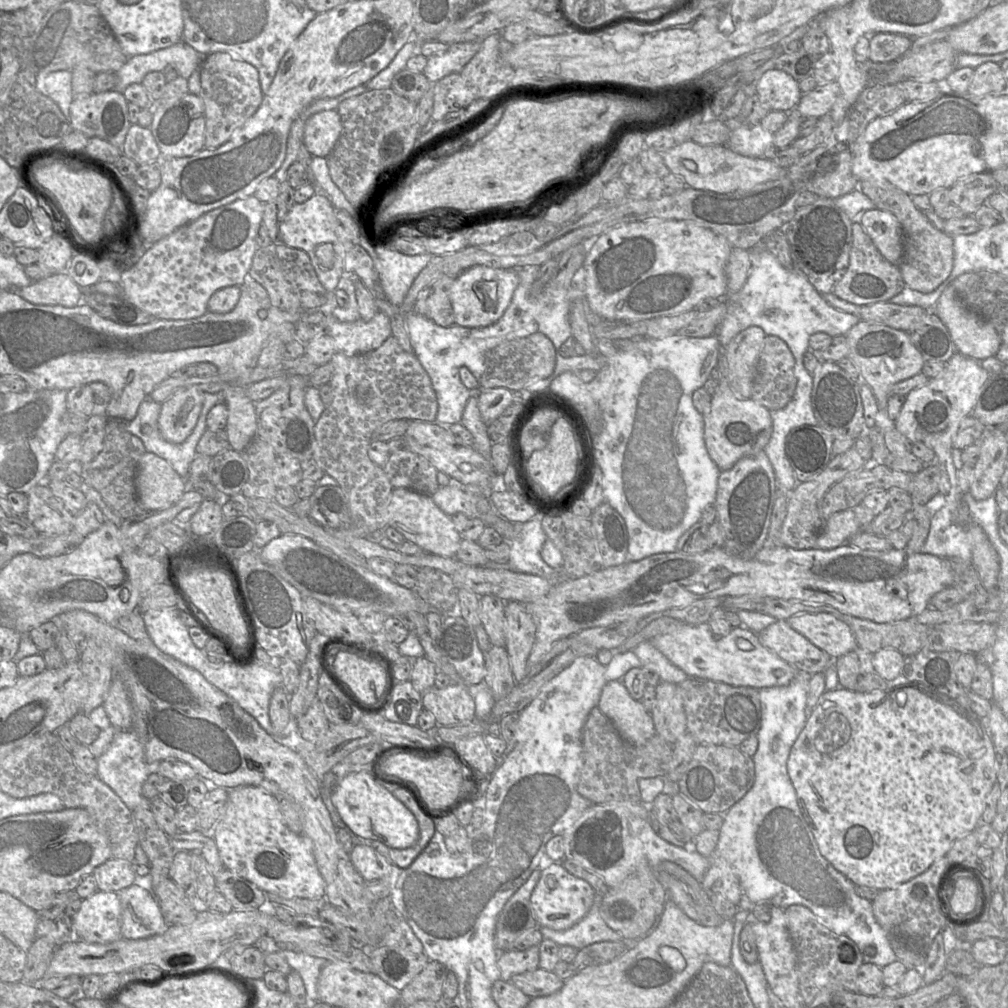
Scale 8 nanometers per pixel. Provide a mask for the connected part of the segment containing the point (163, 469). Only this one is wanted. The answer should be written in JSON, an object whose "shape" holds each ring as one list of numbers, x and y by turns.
{"shape":[[146,452,139,460,135,478,141,505,150,512,173,505,187,490,187,482,163,458]]}

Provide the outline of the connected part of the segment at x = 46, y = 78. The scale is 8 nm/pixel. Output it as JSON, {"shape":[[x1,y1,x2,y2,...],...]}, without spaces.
{"shape":[[71,70,39,73,36,75,37,90,52,99,67,118,69,118,70,105,75,98,71,80]]}

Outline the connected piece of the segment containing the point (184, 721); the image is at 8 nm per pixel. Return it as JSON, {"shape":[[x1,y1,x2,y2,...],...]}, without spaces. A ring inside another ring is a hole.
{"shape":[[83,610,63,613,55,620,64,631,77,629,86,638,94,639,107,653,114,676,123,681,128,691,132,706,131,729,136,732,143,745,147,763,157,765,165,759,179,759,192,766,200,778,210,779,218,787,234,789,255,786,272,795,290,796,302,810,303,834,312,841,316,863,326,883,326,898,346,913,369,913,372,904,380,899,367,897,367,882,338,841,336,826,321,796,320,780,296,750,275,740,236,701,209,683,198,671,160,651,149,637,142,614,138,611,113,622,106,622]]}

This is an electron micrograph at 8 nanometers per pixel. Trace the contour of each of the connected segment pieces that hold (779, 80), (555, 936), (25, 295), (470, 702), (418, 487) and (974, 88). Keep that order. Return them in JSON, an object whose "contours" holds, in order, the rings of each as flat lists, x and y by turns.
{"contours":[[[779,69,765,71,754,85,754,93,770,110,783,112,794,110,802,97,798,81]],[[599,900,583,919,567,930,557,931,545,926,539,926,538,929,545,939,551,939,559,946,572,946,577,950,597,942,623,940,622,935,603,920]],[[66,273,53,274,43,280,32,282,27,287,8,291,15,291,20,297,32,304,60,305,65,307,79,305,83,301,84,292,84,290,80,288]],[[453,682,440,689,435,686,421,694,423,707,432,713,439,726,450,726,476,718,475,701,469,687]],[[409,449,390,454,383,469,394,488,432,496,440,487,437,481,438,470]],[[986,62,974,68,973,78,967,89,971,95,999,95,1007,79,998,63]]]}

